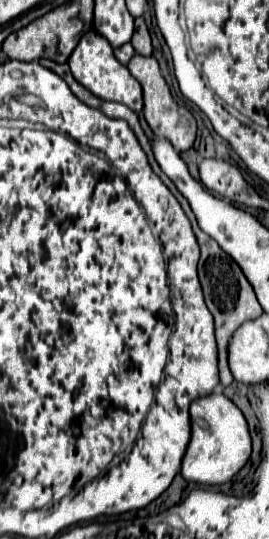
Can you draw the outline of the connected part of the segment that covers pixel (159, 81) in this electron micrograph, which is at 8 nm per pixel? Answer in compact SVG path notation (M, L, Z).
M135 54L135 56L129 60L127 68L129 68L129 72L133 74L133 78L135 78L135 80L141 84L141 88L143 88L143 104L145 104L145 106L143 106L143 116L145 116L149 128L153 130L153 134L155 134L155 136L161 136L161 138L167 138L177 152L189 150L189 148L193 146L193 142L195 142L195 132L197 132L195 118L191 116L189 110L177 106L177 102L173 100L173 96L171 96L171 92L169 92L169 86L165 84L165 80L163 80L163 76L161 76L161 70L159 70L157 60L155 60L153 56L147 58L147 56Z

